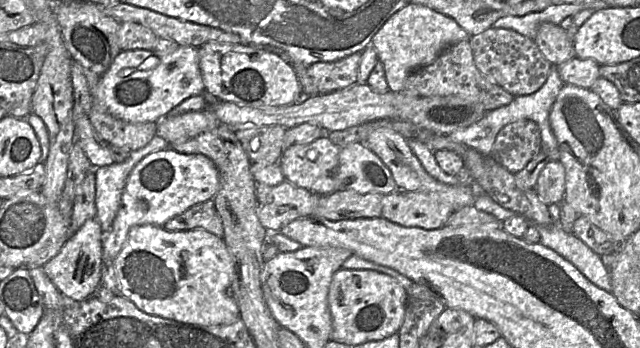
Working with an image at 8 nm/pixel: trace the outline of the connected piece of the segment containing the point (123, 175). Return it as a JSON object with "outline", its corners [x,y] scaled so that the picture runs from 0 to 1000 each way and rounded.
{"outline":[[[242,391],[228,420],[203,437],[194,466],[148,483],[148,629],[158,647],[161,670],[167,670],[186,603],[189,569],[198,514],[208,483],[236,440],[259,431],[264,414],[255,397]]]}

